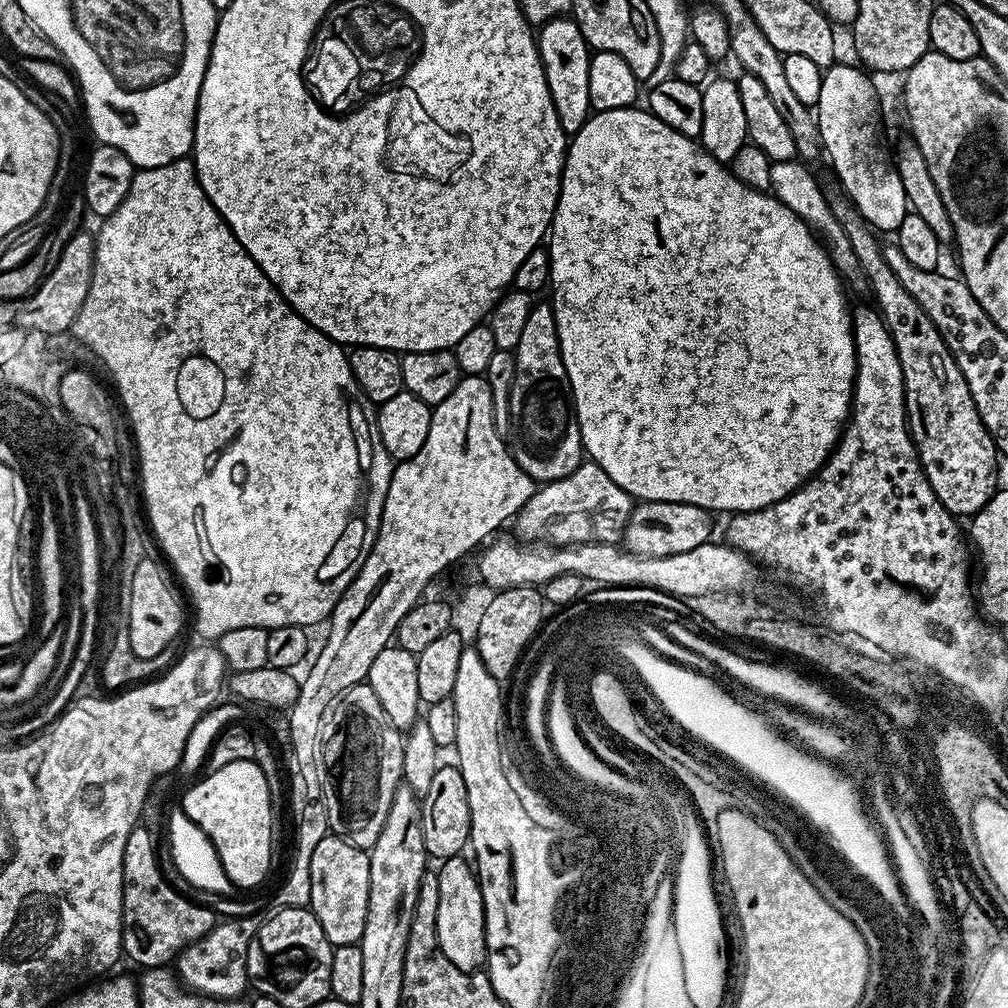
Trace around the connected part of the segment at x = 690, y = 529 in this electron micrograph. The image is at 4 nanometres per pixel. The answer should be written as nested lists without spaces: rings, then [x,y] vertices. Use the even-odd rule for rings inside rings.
[[[646,500],[633,507],[628,525],[624,527],[622,544],[627,551],[639,556],[666,558],[670,554],[686,554],[686,550],[694,550],[694,546],[702,546],[713,539],[712,520],[713,513],[702,506]]]

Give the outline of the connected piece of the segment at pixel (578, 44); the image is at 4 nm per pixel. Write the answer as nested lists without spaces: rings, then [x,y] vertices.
[[[575,19],[548,20],[539,25],[536,49],[540,51],[540,61],[546,74],[546,86],[550,86],[550,98],[554,98],[554,110],[558,110],[558,122],[566,134],[577,132],[587,122],[592,107],[590,102],[590,49],[586,38]]]

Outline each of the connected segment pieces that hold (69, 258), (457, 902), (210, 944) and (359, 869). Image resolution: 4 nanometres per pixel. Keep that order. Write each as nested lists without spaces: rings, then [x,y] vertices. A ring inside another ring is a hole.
[[[81,230],[73,234],[70,242],[62,250],[54,270],[38,285],[36,291],[27,297],[18,308],[19,327],[29,333],[56,336],[73,327],[82,310],[82,302],[86,302],[86,294],[90,290],[92,271],[94,270],[94,254],[96,253],[96,237],[90,231]]]
[[[463,855],[451,856],[449,860],[439,865],[438,878],[438,918],[436,933],[438,946],[458,970],[473,973],[483,969],[486,964],[488,947],[484,933],[484,903],[480,881],[473,865],[464,861]]]
[[[228,918],[225,921],[225,924],[224,921],[217,923],[216,927],[212,928],[202,938],[198,938],[190,946],[182,949],[174,961],[178,979],[185,988],[201,996],[212,996],[215,1000],[234,1000],[245,995],[244,987],[247,989],[250,984],[248,978],[248,951],[258,927],[257,921],[252,918]]]
[[[335,834],[321,836],[319,842],[314,846],[314,854],[310,858],[310,898],[312,899],[310,907],[313,914],[318,918],[326,938],[333,946],[337,944],[359,944],[362,938],[362,930],[366,930],[366,910],[370,902],[370,862],[368,861],[368,855],[369,853],[365,849],[355,848],[349,840],[345,840],[343,836]]]

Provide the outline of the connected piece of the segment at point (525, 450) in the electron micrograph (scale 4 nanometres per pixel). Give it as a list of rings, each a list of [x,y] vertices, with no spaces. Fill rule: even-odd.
[[[537,303],[532,309],[530,318],[526,318],[526,327],[522,330],[522,338],[518,338],[518,346],[514,349],[516,358],[516,377],[512,383],[510,390],[510,410],[508,411],[508,428],[512,432],[512,440],[510,436],[510,451],[514,459],[518,462],[518,466],[522,470],[526,470],[526,474],[530,474],[530,478],[537,482],[547,482],[550,480],[561,480],[566,478],[566,474],[570,474],[585,459],[586,453],[584,443],[580,437],[580,427],[576,421],[576,408],[572,404],[572,391],[570,390],[570,382],[566,374],[566,366],[562,362],[562,354],[560,353],[560,343],[558,342],[558,334],[556,333],[556,323],[554,322],[554,314],[552,313],[551,303]]]

